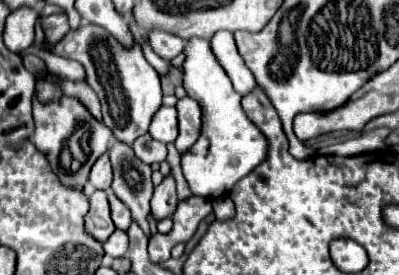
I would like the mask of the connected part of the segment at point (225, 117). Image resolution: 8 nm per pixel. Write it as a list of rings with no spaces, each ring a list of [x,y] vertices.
[[[192,37],[186,41],[184,49],[184,89],[188,97],[196,99],[202,109],[202,133],[198,141],[180,157],[182,173],[190,185],[190,191],[204,199],[220,199],[230,193],[230,189],[246,177],[260,161],[266,157],[266,137],[252,127],[248,121],[238,95],[232,87],[230,77],[214,57],[210,49],[210,41]]]

